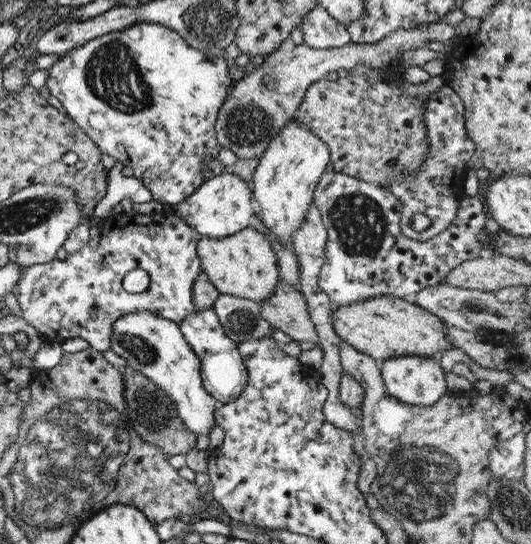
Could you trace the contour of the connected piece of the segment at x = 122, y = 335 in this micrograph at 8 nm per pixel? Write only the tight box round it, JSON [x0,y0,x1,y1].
[110,310,219,450]

